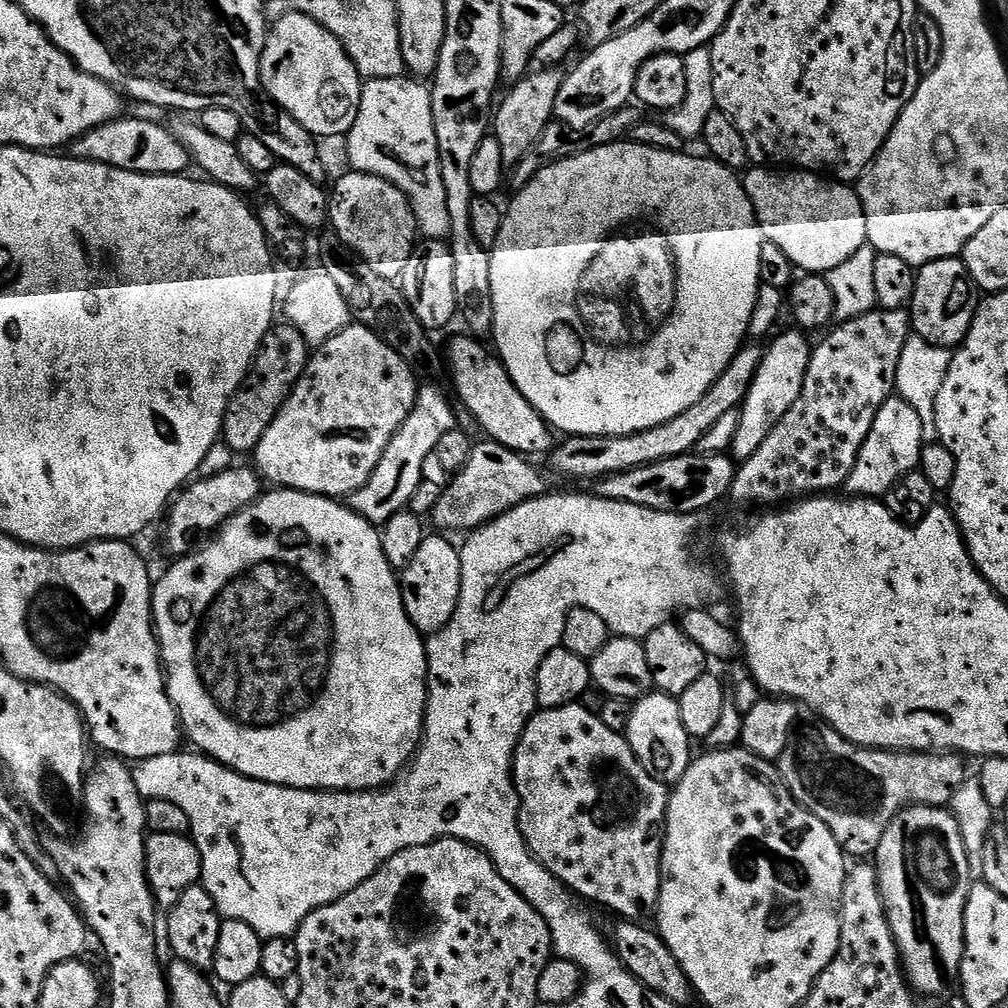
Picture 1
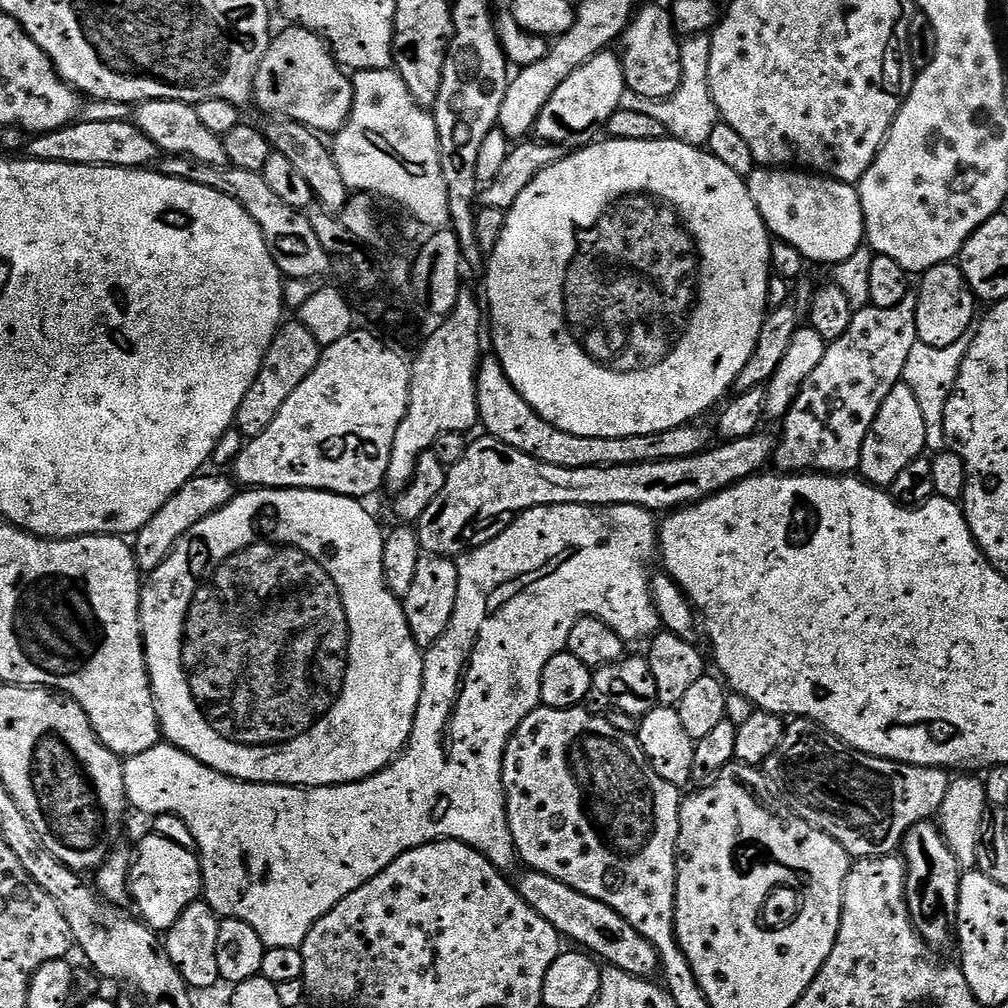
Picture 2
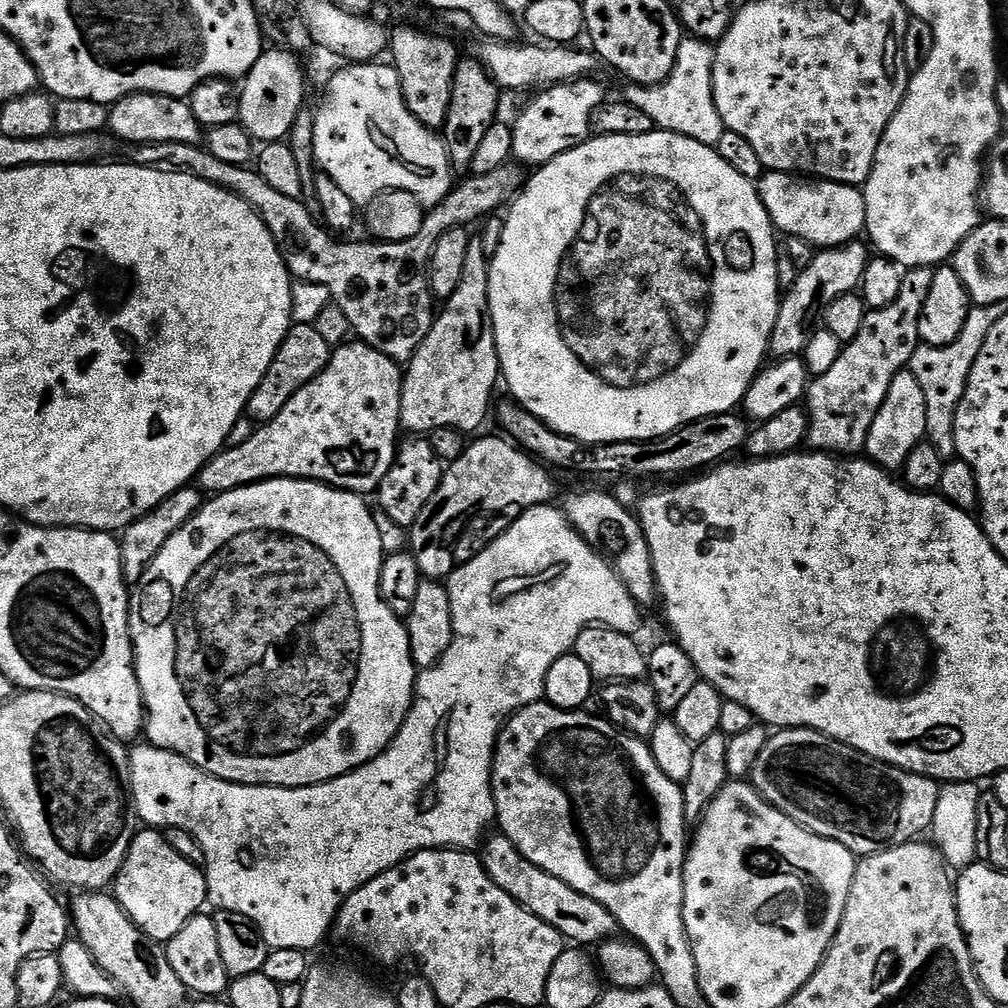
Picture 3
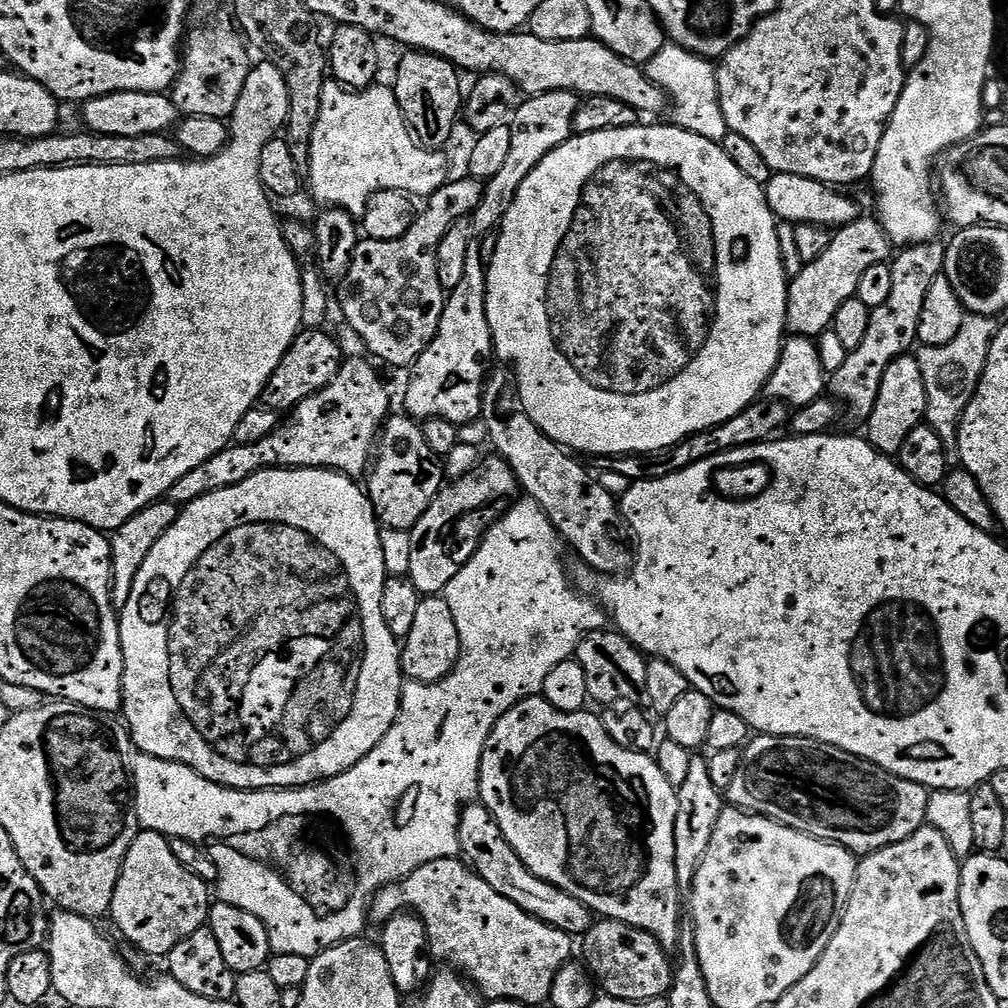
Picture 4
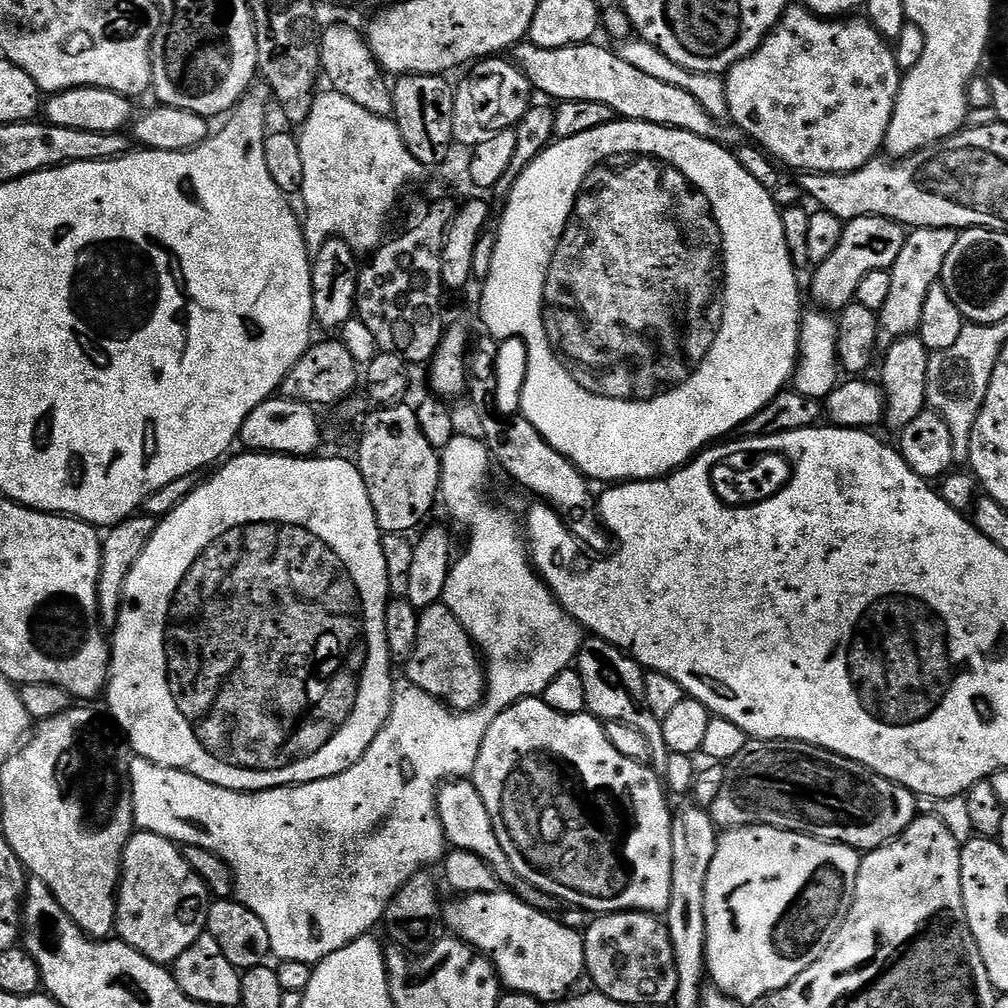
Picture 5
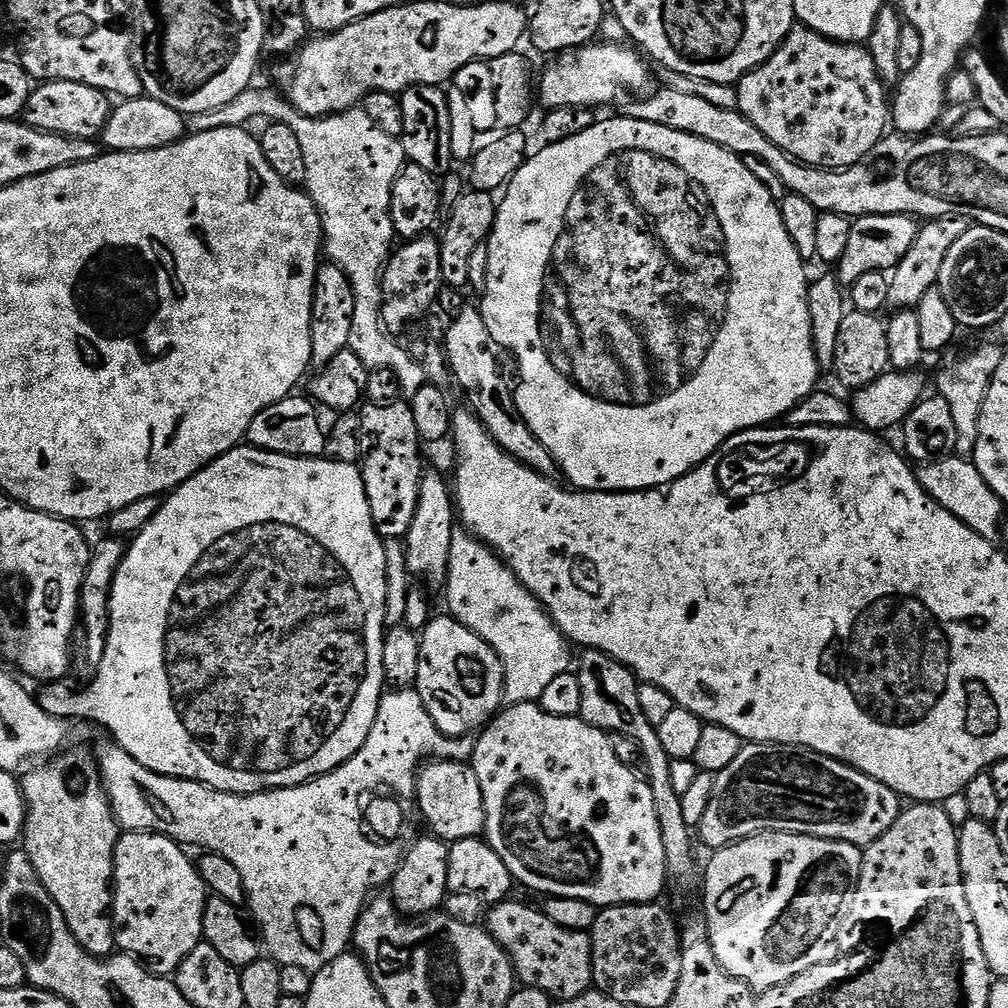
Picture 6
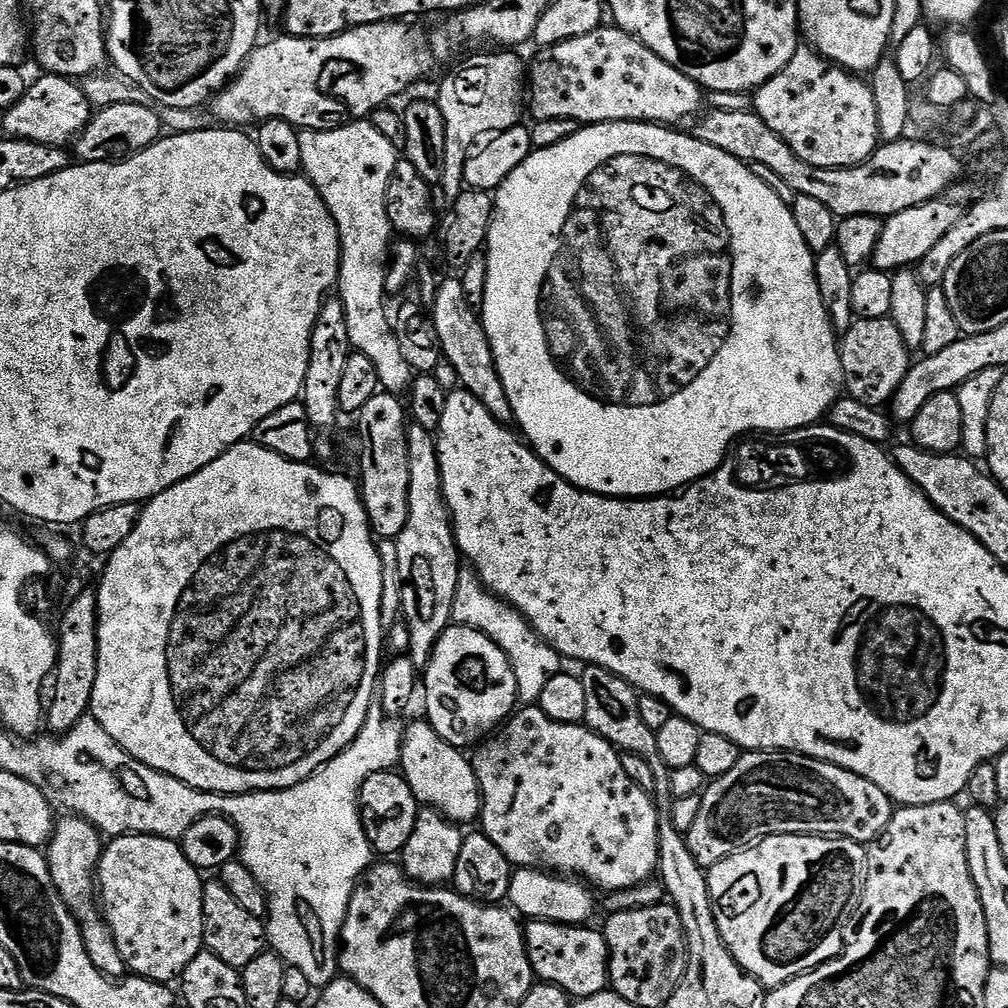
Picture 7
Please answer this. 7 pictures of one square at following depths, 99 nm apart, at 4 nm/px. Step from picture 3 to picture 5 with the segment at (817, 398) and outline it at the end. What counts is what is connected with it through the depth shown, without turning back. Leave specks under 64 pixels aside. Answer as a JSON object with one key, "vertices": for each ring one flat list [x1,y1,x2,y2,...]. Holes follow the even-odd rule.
{"vertices":[[913,228,905,235,902,251,890,269,890,294,878,313,876,343,881,349,887,350,903,336,919,333,926,294,938,283,946,254,954,250,956,238,957,233,950,228]]}

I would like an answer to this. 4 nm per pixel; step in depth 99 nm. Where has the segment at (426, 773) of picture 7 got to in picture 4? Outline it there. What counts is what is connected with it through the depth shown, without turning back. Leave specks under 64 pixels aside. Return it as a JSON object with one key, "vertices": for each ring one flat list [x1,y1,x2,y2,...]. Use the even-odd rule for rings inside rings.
{"vertices":[[473,802,460,814,460,850,473,872,490,882,490,886,494,886,494,890,498,890,502,898,510,898,510,902,514,902,534,918,573,938,583,938,592,929,594,913,585,904,578,902,578,898,566,894,566,890,558,890,558,886,534,875,522,862,522,858,518,858,514,846,506,842,498,822,483,803]]}

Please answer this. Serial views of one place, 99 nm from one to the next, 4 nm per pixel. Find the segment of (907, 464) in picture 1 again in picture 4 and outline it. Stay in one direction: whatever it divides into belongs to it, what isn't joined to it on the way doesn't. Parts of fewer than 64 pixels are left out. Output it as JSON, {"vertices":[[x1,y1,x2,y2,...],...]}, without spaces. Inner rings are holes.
{"vertices":[[915,355,899,356,882,377,882,390,876,399,874,410,869,414,866,439,886,456,895,457,902,450,910,432,926,420,926,386,922,382,922,366,918,366]]}

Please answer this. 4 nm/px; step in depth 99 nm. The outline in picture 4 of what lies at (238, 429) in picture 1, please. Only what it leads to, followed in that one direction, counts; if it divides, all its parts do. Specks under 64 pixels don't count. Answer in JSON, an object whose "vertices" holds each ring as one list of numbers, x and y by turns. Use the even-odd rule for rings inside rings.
{"vertices":[[302,330,296,335,282,362,278,362,278,370,270,374,264,393,259,398,259,403,265,409,277,414,291,413,303,400,310,398,310,394,318,394,323,388,330,386,330,382,334,382,346,358,340,352,339,339,326,331]]}

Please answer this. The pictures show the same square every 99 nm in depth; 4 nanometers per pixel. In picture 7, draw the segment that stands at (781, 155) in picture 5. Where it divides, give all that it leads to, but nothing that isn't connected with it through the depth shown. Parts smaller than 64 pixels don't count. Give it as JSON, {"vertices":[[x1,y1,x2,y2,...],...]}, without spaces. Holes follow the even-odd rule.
{"vertices":[[808,46,796,49,794,58,774,78,767,80,761,88,755,89,756,105,754,111,802,162,810,162,815,168,854,168,872,157,878,147,878,110,874,106,874,94,859,75,847,68,841,68,824,59,819,52]]}

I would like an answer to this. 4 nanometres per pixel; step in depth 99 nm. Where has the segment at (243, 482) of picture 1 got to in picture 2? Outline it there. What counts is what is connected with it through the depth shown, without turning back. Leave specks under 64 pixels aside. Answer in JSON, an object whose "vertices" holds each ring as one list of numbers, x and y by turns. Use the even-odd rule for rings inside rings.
{"vertices":[[197,474,191,476,182,486,171,496,166,498,166,506,146,522,140,531,134,536,134,551,136,554,136,564,141,573,153,572,158,565,168,557,174,550,174,546,181,540,202,518,222,510,222,506,229,504,238,495,238,485,231,475,225,476,204,476]]}

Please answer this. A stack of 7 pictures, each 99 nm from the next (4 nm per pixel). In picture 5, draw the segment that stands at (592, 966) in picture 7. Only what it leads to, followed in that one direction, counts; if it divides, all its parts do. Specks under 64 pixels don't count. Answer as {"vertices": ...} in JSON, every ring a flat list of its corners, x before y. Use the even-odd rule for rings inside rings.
{"vertices":[[497,890,488,893,470,893,461,895,458,900,452,900,443,905,442,924,457,940,463,940,476,949,481,956,487,956,488,961,495,968,500,983,507,991,521,992,527,996,533,996,541,1005,559,1005,560,1001,569,999,572,987,581,979,585,979,586,950,584,949,584,937,579,931,567,928,559,924,552,916,547,916,547,911,530,906,521,900,511,890]]}

